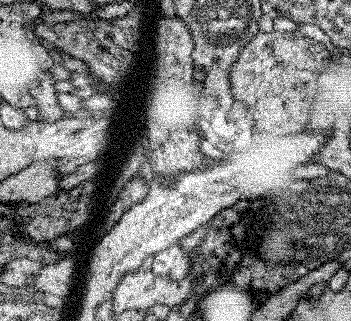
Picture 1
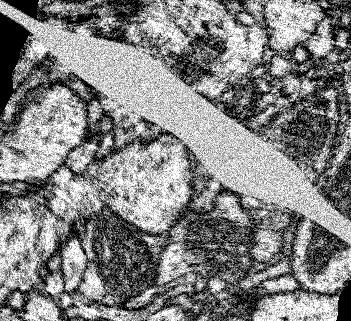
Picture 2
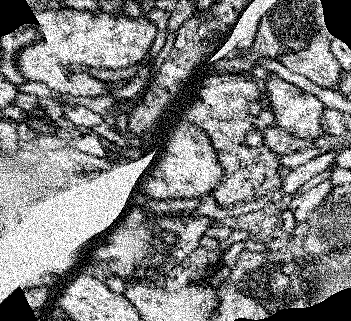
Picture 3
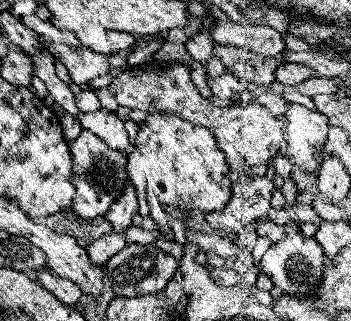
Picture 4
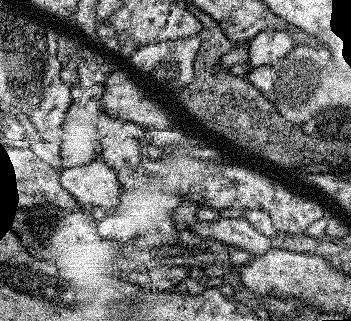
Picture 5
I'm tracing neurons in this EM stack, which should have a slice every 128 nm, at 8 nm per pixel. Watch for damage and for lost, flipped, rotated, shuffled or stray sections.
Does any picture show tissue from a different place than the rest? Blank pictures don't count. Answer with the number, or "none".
1

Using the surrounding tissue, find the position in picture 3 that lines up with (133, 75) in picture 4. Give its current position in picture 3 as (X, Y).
(124, 111)

